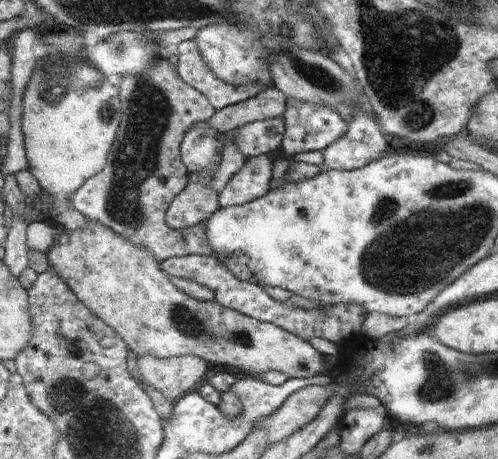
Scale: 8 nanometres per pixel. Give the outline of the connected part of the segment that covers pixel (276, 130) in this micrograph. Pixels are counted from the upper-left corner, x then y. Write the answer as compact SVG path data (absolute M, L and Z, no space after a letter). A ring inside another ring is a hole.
M268 119L248 123L238 129L240 134L236 142L240 152L249 158L278 150L283 141L285 124L282 119Z

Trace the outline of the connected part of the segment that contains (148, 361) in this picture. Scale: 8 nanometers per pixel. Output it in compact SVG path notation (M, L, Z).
M139 355L138 372L146 384L163 392L172 402L183 394L197 390L205 382L208 364L192 355L160 358L152 355Z

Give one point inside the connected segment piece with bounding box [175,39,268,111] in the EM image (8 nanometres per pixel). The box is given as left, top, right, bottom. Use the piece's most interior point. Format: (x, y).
(191, 67)

